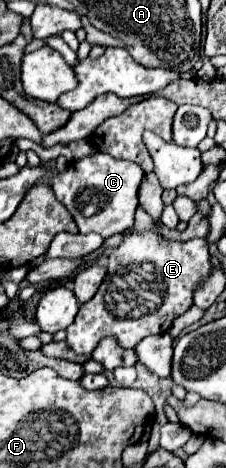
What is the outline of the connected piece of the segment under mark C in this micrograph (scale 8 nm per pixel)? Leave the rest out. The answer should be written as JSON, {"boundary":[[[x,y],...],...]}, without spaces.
{"boundary":[[[95,152],[67,166],[65,172],[55,174],[49,184],[57,200],[69,210],[81,234],[97,232],[103,238],[129,230],[135,222],[137,190],[143,180],[143,170],[129,160],[115,160],[109,154]]]}

